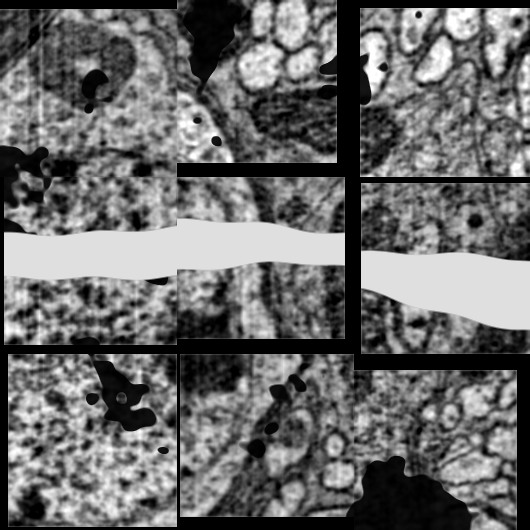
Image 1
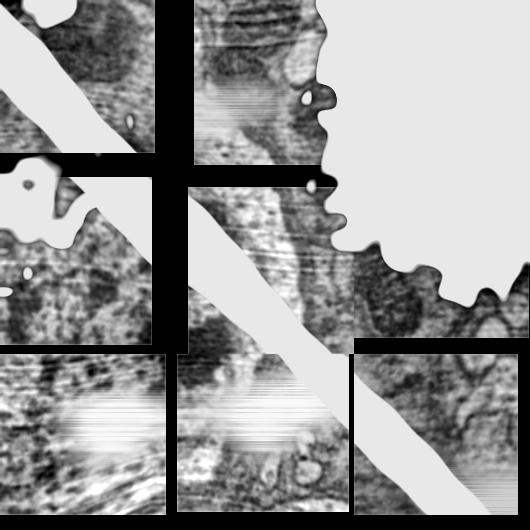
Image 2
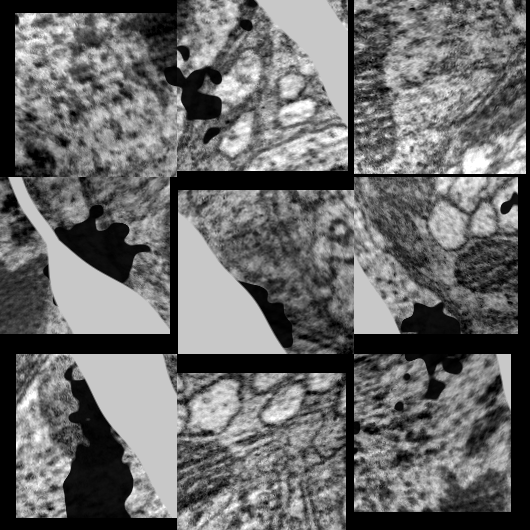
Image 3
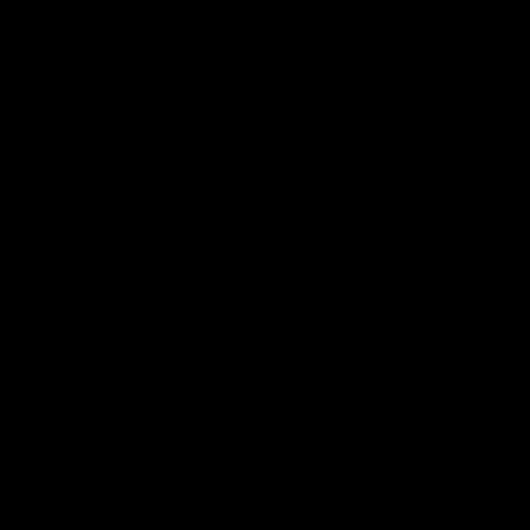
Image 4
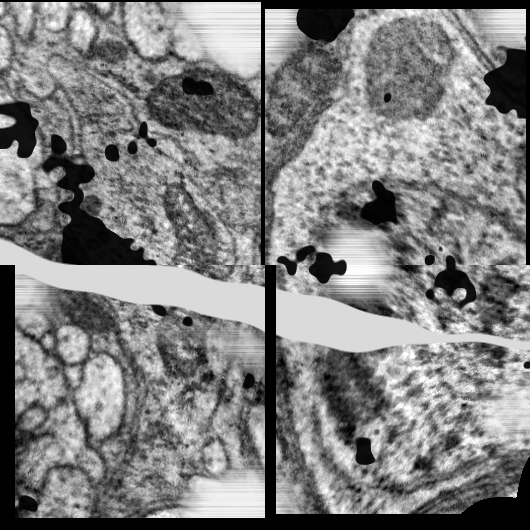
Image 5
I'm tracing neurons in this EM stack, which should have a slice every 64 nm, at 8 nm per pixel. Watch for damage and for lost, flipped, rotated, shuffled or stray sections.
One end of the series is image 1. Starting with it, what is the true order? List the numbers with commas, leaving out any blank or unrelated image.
1, 3, 2, 5

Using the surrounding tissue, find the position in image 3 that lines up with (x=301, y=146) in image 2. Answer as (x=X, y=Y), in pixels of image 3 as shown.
(x=466, y=293)

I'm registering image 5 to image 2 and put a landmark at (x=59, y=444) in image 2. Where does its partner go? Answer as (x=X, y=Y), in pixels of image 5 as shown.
(x=449, y=414)

